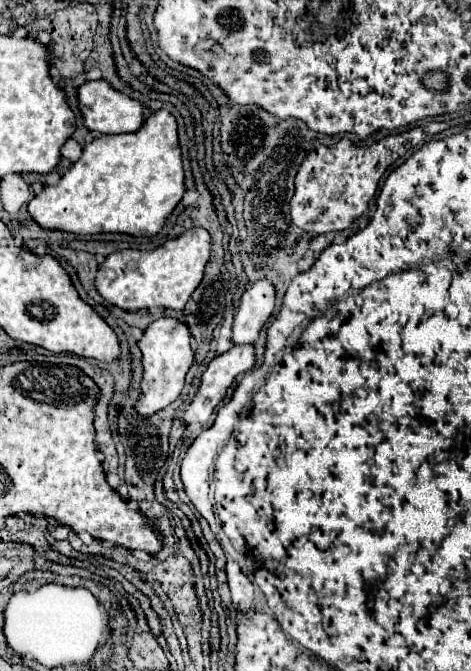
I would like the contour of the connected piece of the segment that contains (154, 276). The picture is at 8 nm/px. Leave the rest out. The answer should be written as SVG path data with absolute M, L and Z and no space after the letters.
M190 228L154 250L122 250L106 256L98 266L94 286L108 304L128 312L152 306L182 310L202 280L208 256L210 234L204 228Z

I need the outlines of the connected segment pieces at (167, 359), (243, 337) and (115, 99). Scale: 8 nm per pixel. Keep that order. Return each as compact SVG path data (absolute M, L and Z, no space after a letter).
M158 318L154 320L138 340L138 348L142 352L142 384L140 384L140 396L134 404L136 412L142 416L150 416L166 406L170 406L182 392L184 376L188 368L194 362L194 350L192 350L192 336L188 328L174 320L174 318Z
M260 280L248 288L232 322L232 344L252 344L274 310L274 286Z
M94 80L94 82L84 82L78 88L78 108L84 118L84 126L88 130L100 132L100 134L124 134L124 132L134 132L142 126L144 122L144 108L140 102L124 96L122 92L116 92L110 88L106 80Z

